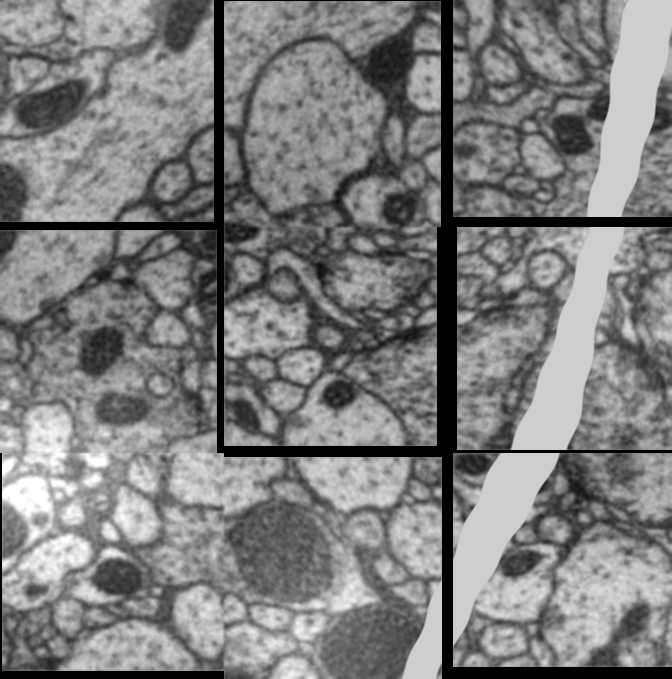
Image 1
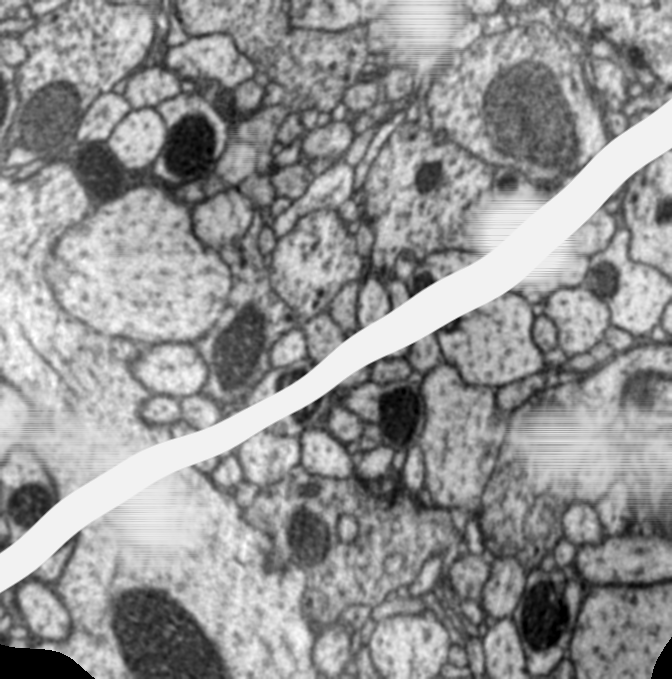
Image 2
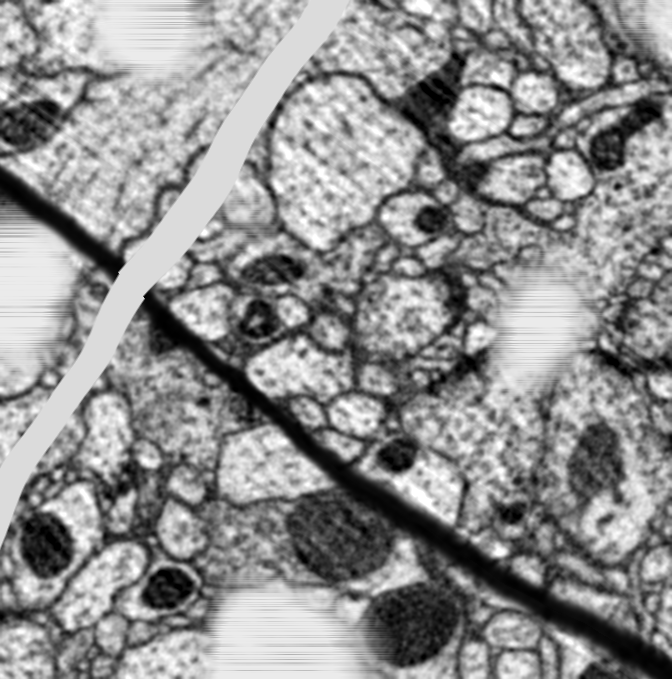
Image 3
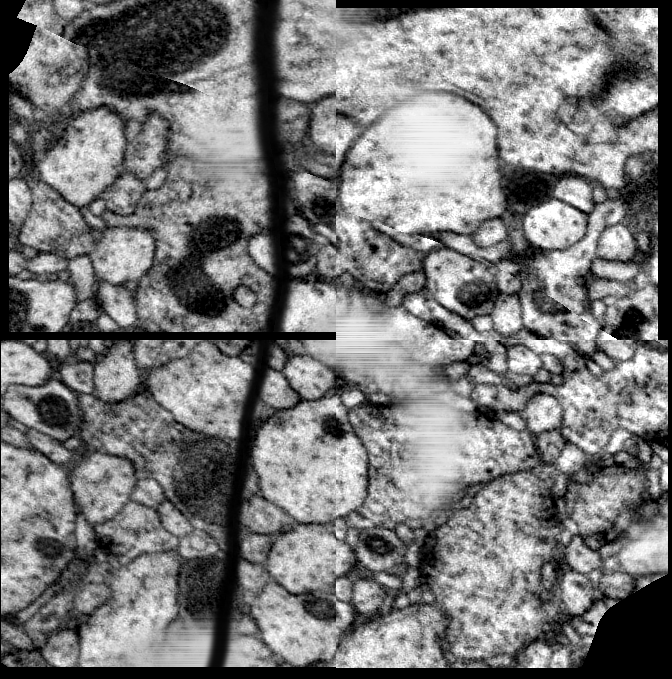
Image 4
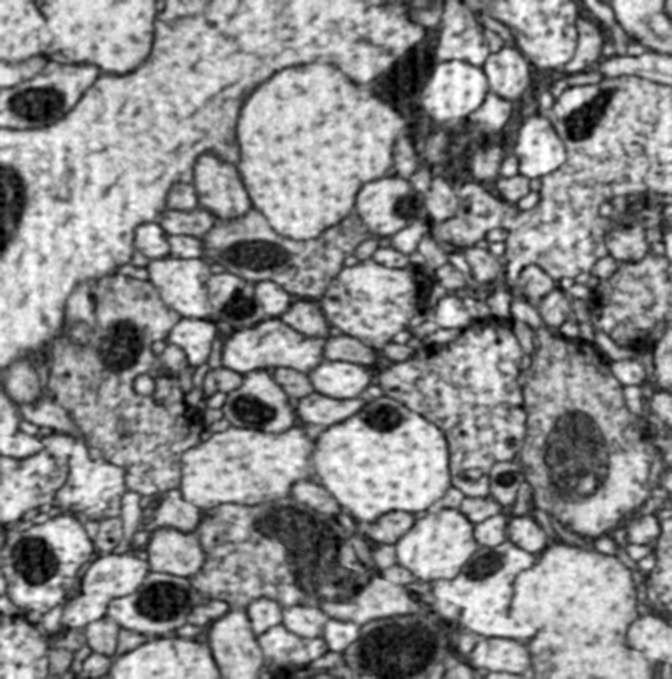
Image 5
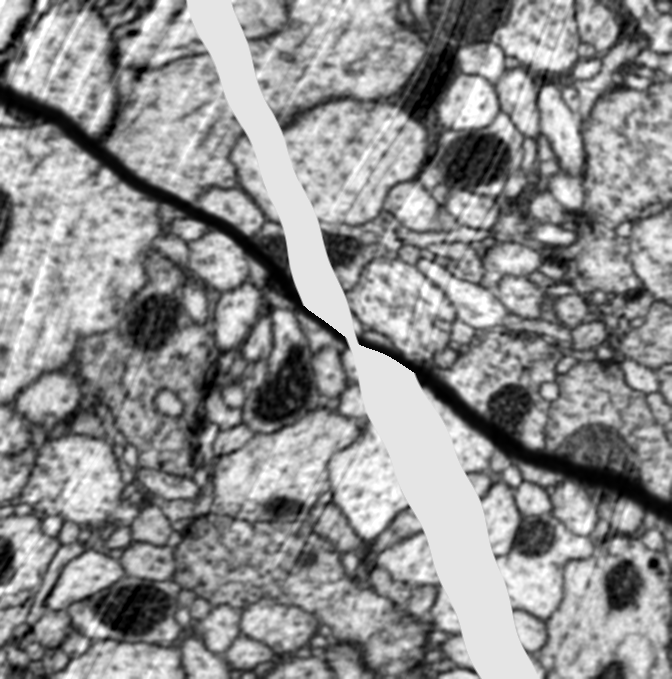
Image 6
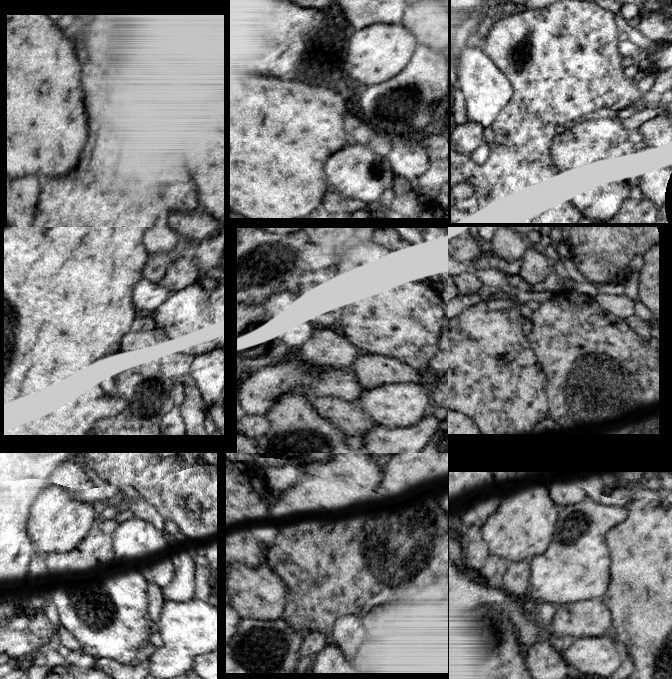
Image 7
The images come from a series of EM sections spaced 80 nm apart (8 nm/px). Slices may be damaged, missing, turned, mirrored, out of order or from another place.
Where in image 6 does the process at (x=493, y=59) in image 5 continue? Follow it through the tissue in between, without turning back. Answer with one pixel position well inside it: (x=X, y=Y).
(x=517, y=95)

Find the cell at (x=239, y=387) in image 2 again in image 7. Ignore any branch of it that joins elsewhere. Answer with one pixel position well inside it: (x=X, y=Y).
(x=256, y=264)

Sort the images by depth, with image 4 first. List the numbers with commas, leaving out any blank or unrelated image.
4, 1, 3, 5, 7, 2, 6

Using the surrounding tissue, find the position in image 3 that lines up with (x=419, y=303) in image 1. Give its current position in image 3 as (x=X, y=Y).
(x=465, y=322)

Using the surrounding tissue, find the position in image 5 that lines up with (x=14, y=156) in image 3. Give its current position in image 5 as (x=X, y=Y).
(x=30, y=131)

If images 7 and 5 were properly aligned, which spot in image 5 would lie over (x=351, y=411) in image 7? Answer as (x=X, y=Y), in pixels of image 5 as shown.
(x=304, y=381)

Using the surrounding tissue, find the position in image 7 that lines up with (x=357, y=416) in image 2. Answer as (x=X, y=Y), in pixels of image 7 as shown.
(x=266, y=403)

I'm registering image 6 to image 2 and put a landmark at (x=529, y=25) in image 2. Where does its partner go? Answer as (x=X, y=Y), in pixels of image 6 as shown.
(x=670, y=445)

